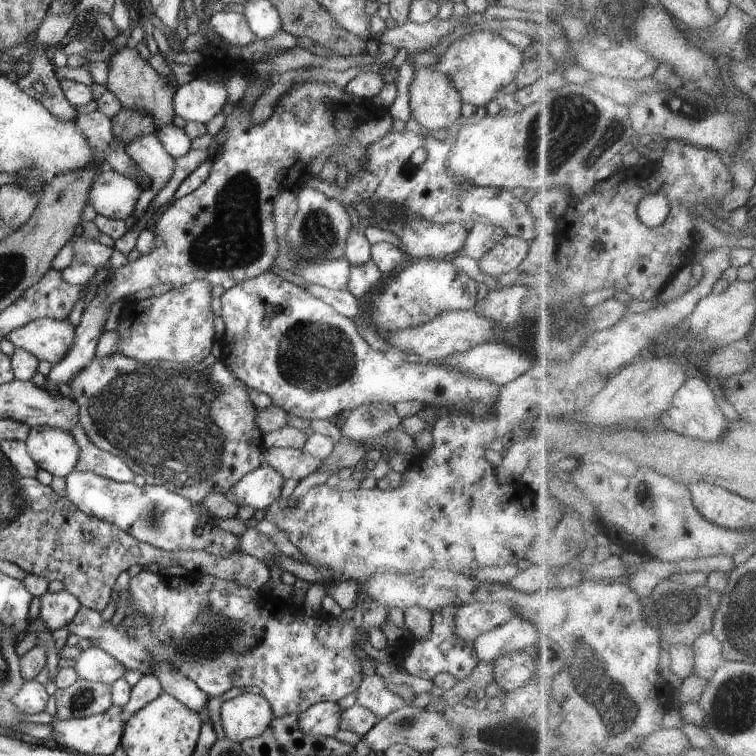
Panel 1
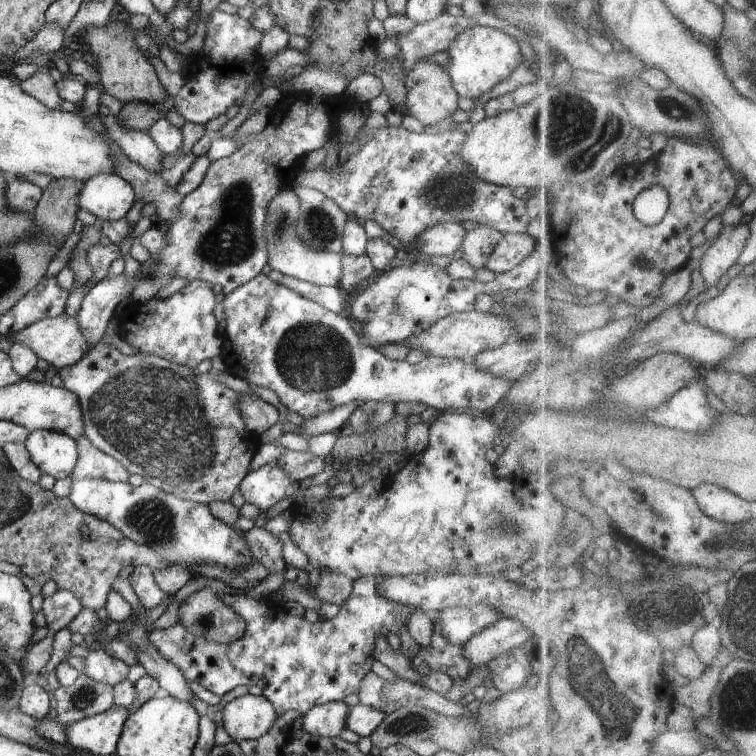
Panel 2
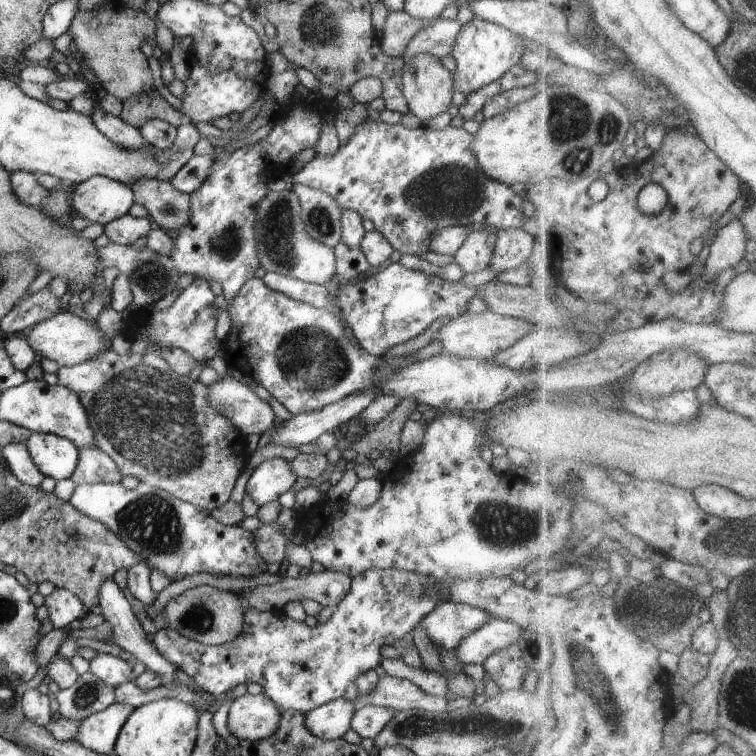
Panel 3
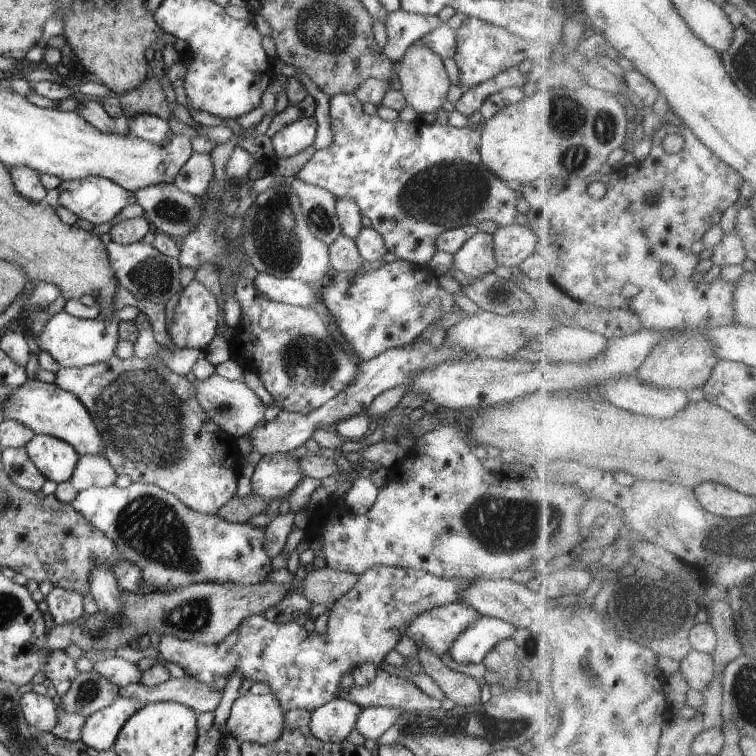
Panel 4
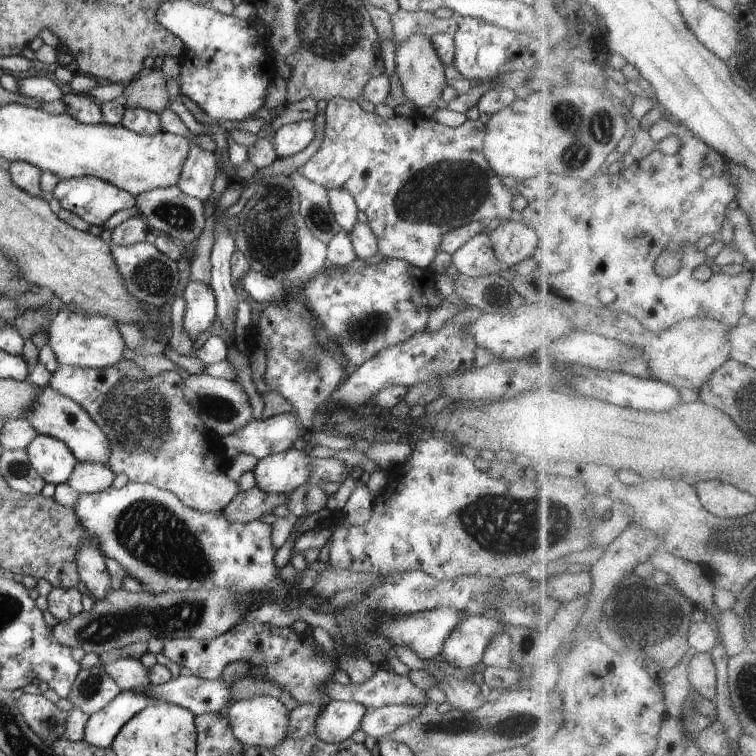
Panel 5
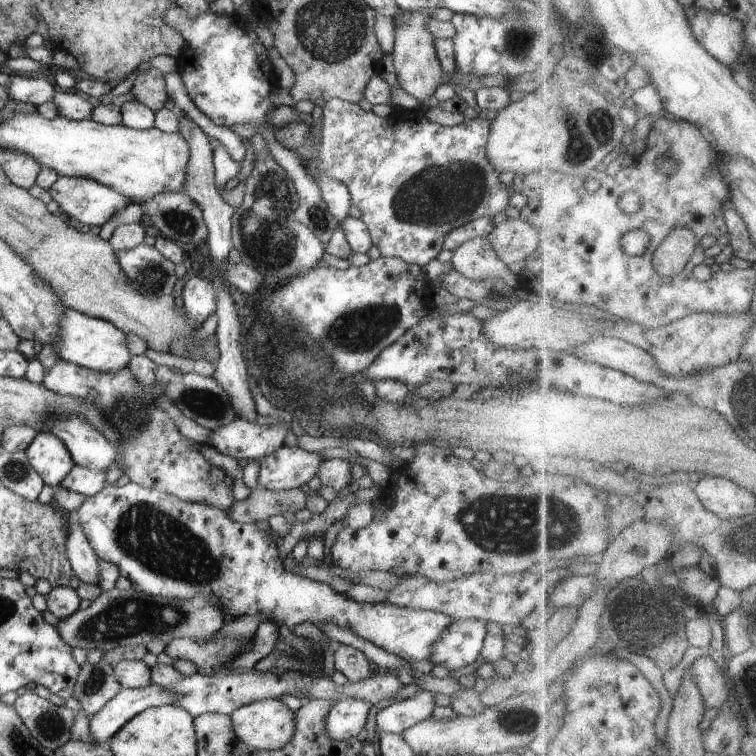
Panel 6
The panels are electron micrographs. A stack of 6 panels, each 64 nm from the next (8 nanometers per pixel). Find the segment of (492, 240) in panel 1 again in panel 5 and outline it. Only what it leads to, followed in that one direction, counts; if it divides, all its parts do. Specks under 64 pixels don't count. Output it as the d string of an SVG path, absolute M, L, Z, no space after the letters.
M487 234L473 236L451 255L451 264L454 264L460 275L467 277L478 278L499 274L504 267L496 258Z

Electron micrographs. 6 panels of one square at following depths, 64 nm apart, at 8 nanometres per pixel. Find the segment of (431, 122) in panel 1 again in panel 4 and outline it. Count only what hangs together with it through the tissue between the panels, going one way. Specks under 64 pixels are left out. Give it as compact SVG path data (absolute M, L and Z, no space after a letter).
M415 41L408 46L408 50L404 52L404 56L397 63L399 64L397 88L401 90L407 104L412 106L419 118L432 118L440 108L443 108L451 85L443 60L430 48L418 46Z

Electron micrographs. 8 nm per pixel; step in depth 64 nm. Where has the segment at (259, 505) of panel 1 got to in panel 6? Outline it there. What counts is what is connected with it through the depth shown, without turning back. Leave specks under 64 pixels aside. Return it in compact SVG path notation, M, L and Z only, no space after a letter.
M282 445L262 457L258 475L259 486L271 491L302 488L318 474L322 462L324 457L320 452Z

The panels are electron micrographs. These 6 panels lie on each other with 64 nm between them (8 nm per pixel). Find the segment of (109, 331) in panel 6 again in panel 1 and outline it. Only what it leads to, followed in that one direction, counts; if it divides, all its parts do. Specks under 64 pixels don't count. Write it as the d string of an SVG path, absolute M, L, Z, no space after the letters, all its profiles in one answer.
M39 318L17 328L5 336L20 348L34 354L39 361L50 362L52 366L62 362L70 346L74 344L74 326L66 320Z

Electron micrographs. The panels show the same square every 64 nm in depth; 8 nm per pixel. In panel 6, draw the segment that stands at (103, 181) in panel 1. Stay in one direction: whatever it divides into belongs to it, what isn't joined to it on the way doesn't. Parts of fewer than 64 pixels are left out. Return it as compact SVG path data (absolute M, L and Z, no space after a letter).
M58 177L56 182L52 184L48 190L52 200L58 203L58 211L70 221L88 225L90 228L94 225L102 226L104 222L108 222L116 212L120 212L122 208L126 208L131 202L124 196L118 194L116 190L102 186L100 182L86 180L86 178Z

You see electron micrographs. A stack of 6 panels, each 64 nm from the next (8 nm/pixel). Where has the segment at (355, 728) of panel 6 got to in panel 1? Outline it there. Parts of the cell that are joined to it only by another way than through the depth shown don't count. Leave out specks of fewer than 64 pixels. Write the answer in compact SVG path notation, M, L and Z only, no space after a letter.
M319 702L299 714L299 728L304 734L334 737L340 730L342 708L338 703Z

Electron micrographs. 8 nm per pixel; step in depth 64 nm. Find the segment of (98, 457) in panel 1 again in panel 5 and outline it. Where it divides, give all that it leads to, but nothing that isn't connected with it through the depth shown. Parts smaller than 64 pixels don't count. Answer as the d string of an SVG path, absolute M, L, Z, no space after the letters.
M77 462L66 484L79 494L92 494L106 490L116 476L107 464Z

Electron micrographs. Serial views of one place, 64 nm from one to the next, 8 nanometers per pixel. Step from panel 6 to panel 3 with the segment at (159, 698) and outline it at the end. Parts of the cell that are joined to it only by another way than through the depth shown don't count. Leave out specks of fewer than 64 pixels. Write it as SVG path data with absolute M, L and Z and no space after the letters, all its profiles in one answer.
M114 702L81 720L74 741L98 754L112 754L119 732L132 712L130 704Z

